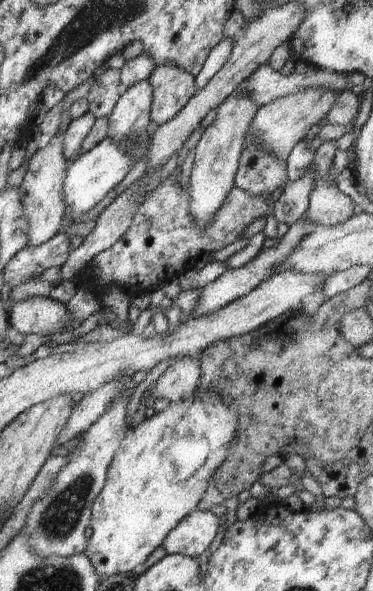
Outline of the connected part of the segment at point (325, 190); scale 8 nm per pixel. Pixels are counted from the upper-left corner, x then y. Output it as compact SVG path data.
M326 178L314 180L314 188L309 196L309 209L304 214L308 224L336 226L346 222L357 212L354 202L335 184L330 186Z

